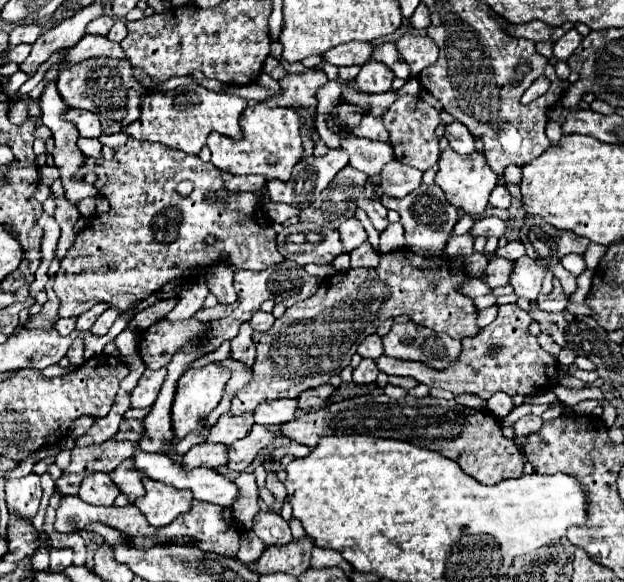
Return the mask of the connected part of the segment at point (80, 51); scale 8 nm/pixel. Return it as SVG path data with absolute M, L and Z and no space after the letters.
M86 34L76 46L72 46L70 50L64 50L64 56L60 58L62 66L72 66L72 64L80 64L82 60L88 58L100 58L100 56L108 56L108 58L124 58L126 54L120 48L118 42L112 42L104 36L90 36Z

